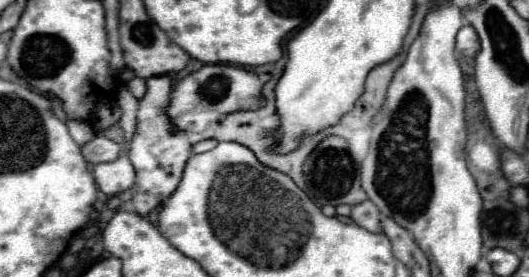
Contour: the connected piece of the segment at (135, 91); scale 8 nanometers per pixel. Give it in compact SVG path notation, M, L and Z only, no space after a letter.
M132 77L132 79L126 83L126 87L128 87L128 91L130 91L136 99L140 99L140 97L146 93L146 83L144 83L144 79L140 79L140 77Z

